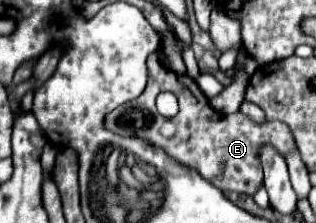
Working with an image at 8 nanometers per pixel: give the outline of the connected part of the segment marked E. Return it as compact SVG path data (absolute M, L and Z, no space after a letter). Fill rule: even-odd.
M158 54L148 56L148 84L144 92L138 98L112 110L106 116L106 120L104 120L104 126L110 132L118 136L148 140L152 146L162 148L180 164L194 168L202 178L210 180L222 192L234 190L234 192L254 196L264 186L264 172L258 158L258 148L274 146L284 158L296 148L292 142L294 136L290 128L282 122L254 124L242 112L236 112L236 114L216 112L210 106L204 92L198 88L198 84L190 76L176 74L170 68L166 68L158 60ZM164 90L176 94L180 102L180 112L174 118L164 118L156 110L156 104L154 104L156 96Z

